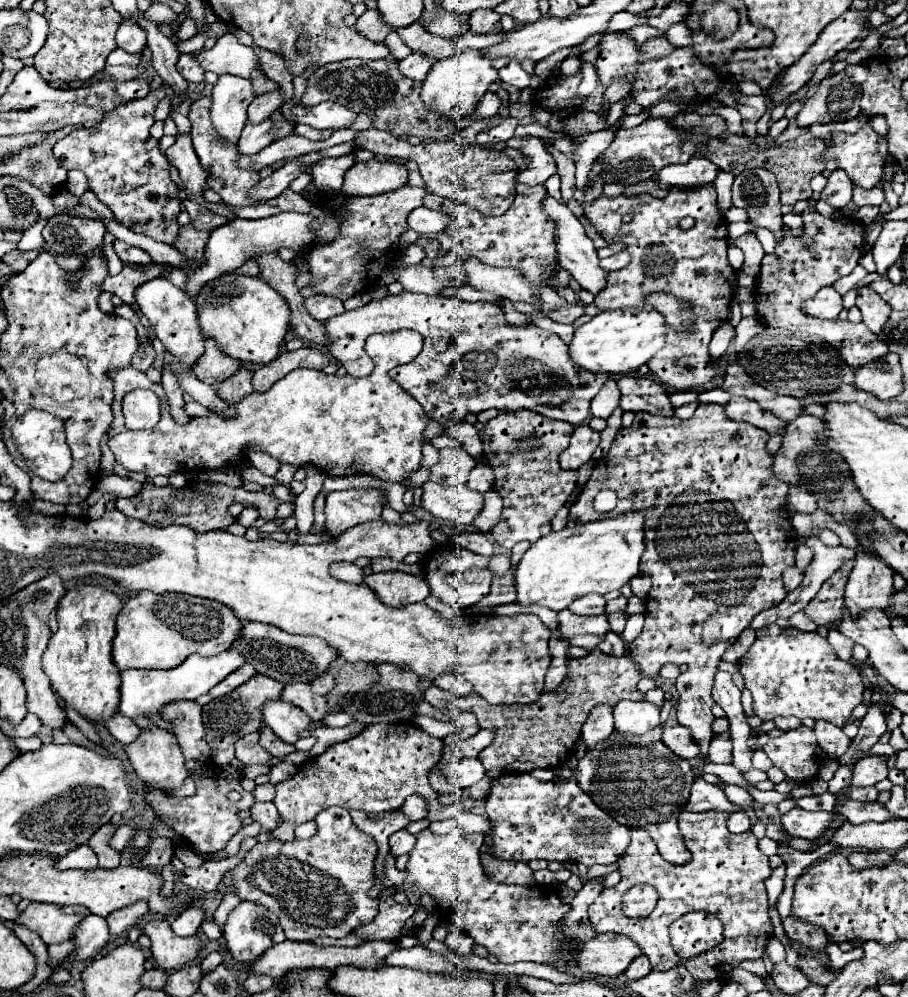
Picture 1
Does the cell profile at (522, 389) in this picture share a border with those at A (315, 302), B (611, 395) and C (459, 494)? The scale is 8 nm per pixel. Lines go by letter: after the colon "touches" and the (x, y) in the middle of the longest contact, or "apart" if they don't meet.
A: touches (334, 316)
B: touches (596, 394)
C: apart

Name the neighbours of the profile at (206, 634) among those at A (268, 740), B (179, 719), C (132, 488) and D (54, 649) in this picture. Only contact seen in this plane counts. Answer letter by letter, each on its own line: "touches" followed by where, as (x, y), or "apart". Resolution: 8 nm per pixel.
A: apart
B: apart
C: apart
D: touches (114, 637)

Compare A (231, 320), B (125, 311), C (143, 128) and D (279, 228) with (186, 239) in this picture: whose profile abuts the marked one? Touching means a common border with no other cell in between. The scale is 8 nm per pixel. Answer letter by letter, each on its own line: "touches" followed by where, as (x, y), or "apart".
A: apart
B: apart
C: touches (178, 236)
D: touches (205, 251)

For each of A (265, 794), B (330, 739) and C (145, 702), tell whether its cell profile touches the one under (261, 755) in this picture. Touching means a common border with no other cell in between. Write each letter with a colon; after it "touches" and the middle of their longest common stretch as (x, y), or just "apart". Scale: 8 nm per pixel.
A: apart
B: apart
C: apart

